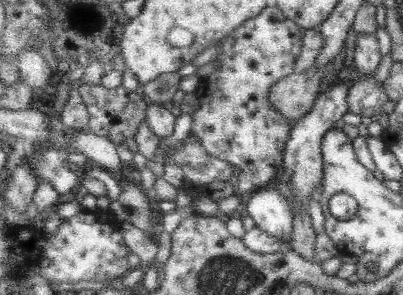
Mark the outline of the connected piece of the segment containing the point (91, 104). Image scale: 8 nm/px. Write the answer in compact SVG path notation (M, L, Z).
M85 81L79 91L92 114L90 128L94 133L109 138L116 144L126 142L126 138L137 138L142 121L147 119L147 109L151 103L148 97L134 90L128 90L123 85L118 88L108 88L104 84L90 86Z

